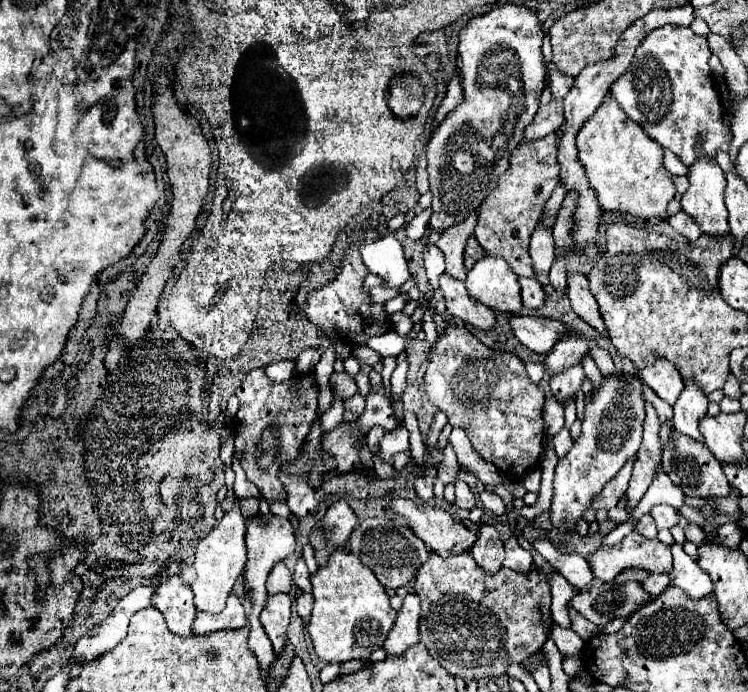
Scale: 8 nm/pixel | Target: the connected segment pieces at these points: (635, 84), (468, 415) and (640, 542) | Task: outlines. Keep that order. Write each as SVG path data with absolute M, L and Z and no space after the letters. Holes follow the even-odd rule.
M662 26L650 32L638 46L630 72L610 86L612 98L628 114L628 118L640 124L660 146L672 150L686 166L696 162L698 144L704 148L704 156L714 160L716 152L728 152L728 144L732 142L732 132L722 120L724 108L708 66L710 56L712 52L704 36L696 36L684 26ZM718 136L720 144L710 144L718 140Z
M448 326L434 344L424 378L428 400L448 416L452 428L462 428L482 460L492 462L508 478L520 480L538 464L544 450L544 394L526 374L516 354L490 350L464 326Z
M636 530L616 546L600 546L588 562L594 578L602 582L612 582L626 568L638 568L648 574L672 572L670 546L664 546L658 538L648 540Z

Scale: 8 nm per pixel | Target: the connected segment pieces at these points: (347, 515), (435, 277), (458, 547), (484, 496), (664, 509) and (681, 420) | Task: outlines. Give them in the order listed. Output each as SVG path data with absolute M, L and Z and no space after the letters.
M340 500L336 504L332 504L326 514L318 520L318 524L314 526L312 534L310 534L310 544L316 550L316 562L322 566L324 560L328 560L328 556L342 546L350 532L356 528L358 518L352 512L352 508Z
M426 246L426 250L424 250L424 266L426 266L426 272L428 272L428 280L430 280L433 290L436 292L439 288L440 274L444 272L442 252L438 252L436 246Z
M394 498L392 510L410 522L414 534L422 538L430 550L442 556L468 552L476 542L476 534L442 508L418 506L412 500Z
M482 490L482 492L480 492L480 502L482 502L482 508L490 510L490 512L496 514L496 516L508 514L508 510L506 510L506 506L504 506L504 502L502 502L502 498L500 498L498 494L492 494L492 492Z
M666 504L654 506L650 514L654 516L658 530L662 530L662 528L672 528L672 526L680 524L680 514L678 514L678 510L672 508L672 506L666 506Z
M686 384L684 392L674 404L674 428L678 434L684 434L696 442L704 442L698 422L706 416L708 398L696 392L694 384Z

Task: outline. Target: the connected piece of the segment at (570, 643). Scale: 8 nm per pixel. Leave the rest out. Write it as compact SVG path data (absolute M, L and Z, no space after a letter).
M552 624L550 638L552 638L554 644L558 646L560 654L564 654L564 656L568 656L568 658L578 658L578 656L582 656L584 640L580 640L570 628L562 628L562 626L558 626L558 624Z

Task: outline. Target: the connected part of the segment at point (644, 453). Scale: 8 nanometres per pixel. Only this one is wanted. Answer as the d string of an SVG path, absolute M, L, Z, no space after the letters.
M646 404L646 420L644 420L644 440L638 448L634 470L630 478L630 486L626 490L628 508L634 510L648 486L652 484L656 470L662 460L662 444L660 444L660 420L652 404Z

